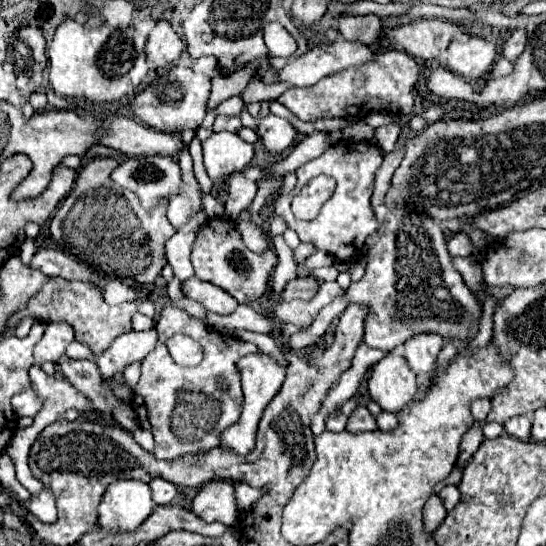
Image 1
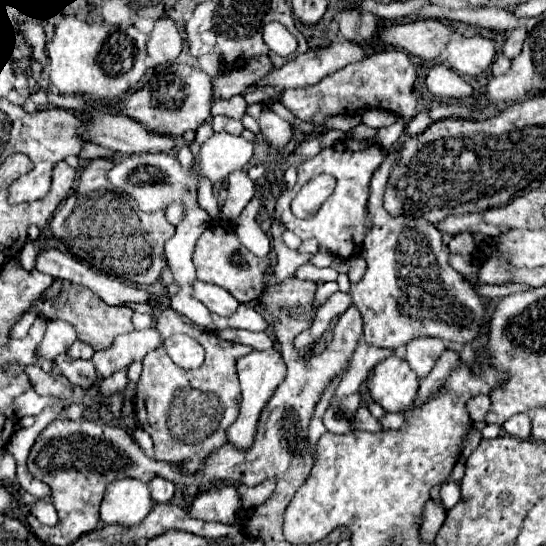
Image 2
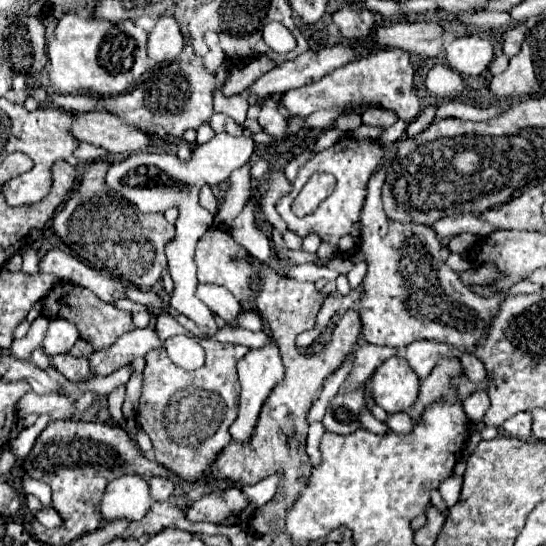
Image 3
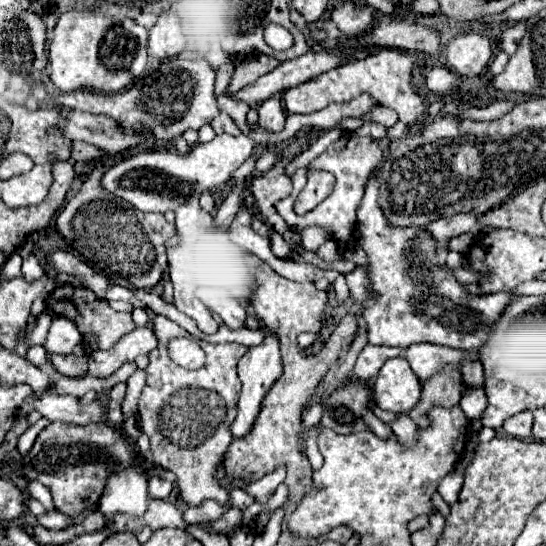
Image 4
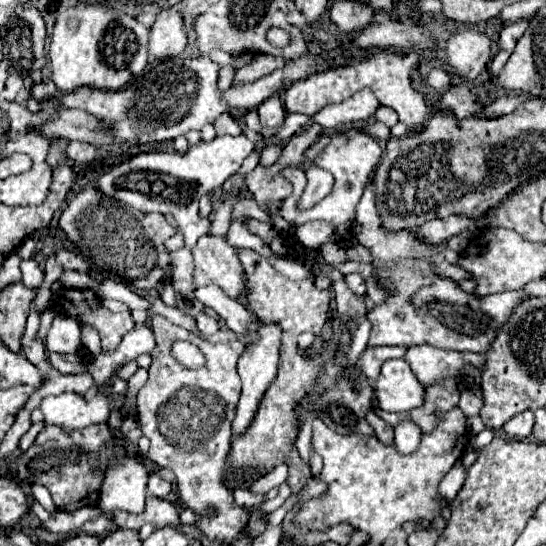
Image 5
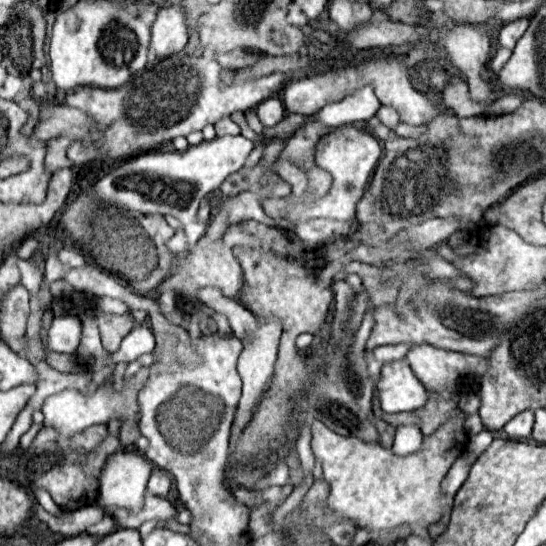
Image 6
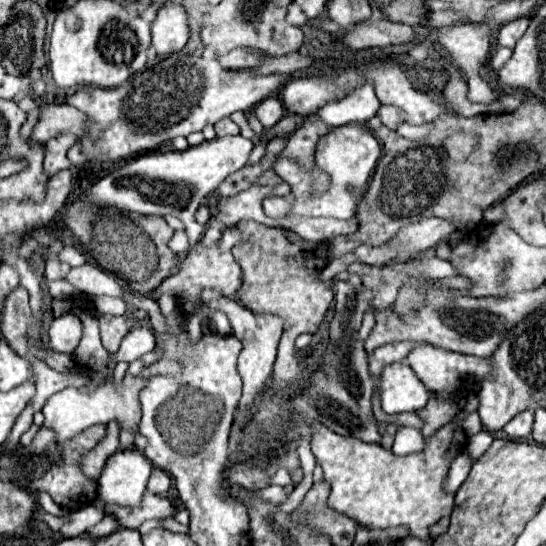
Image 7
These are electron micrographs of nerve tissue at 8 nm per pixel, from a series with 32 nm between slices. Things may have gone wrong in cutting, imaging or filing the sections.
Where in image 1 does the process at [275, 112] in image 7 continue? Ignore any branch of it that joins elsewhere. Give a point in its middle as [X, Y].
[277, 134]

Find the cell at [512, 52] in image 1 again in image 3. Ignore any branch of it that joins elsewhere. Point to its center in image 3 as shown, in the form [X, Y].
[514, 39]

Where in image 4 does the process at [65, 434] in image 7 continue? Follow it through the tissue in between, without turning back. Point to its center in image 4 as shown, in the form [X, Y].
[57, 408]

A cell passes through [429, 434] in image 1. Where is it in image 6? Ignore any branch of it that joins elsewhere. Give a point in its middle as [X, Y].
[373, 488]

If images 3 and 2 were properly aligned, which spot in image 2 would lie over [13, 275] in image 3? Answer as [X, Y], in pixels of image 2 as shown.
[13, 275]

